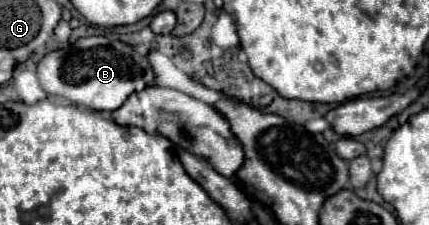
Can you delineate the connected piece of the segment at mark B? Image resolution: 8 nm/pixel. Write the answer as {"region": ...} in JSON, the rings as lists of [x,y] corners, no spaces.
{"region":[[[89,36],[77,40],[71,48],[53,50],[37,64],[37,78],[47,94],[63,96],[77,106],[91,110],[117,110],[131,92],[139,92],[155,82],[153,68],[129,44],[109,40],[105,36]]]}

